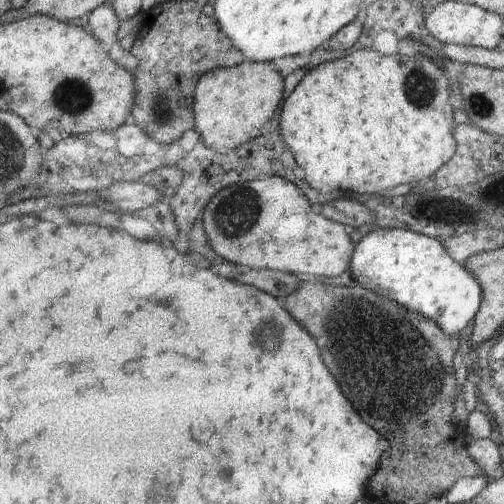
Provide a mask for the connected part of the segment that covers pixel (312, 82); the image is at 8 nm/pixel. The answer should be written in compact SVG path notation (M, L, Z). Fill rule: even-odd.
M423 47L418 48L413 56L400 55L399 53L385 56L371 49L357 50L339 58L339 60L323 62L323 64L315 66L313 70L309 70L301 78L283 102L278 127L281 140L284 142L284 146L291 150L298 174L304 182L307 182L311 188L325 193L337 188L337 190L351 190L351 192L362 196L386 194L389 189L399 184L411 184L412 182L414 185L418 185L422 179L429 179L440 166L443 166L455 154L455 140L451 136L451 130L454 126L453 109L449 105L449 84L451 81L441 74L441 70L429 60L429 56Z

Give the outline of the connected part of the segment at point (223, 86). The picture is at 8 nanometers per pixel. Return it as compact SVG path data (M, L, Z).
M243 61L231 68L211 69L209 73L199 77L194 86L194 125L193 130L199 134L201 144L215 152L223 154L228 150L235 150L237 145L253 140L259 136L259 129L273 116L279 100L283 94L283 79L279 75L278 67L272 62Z

